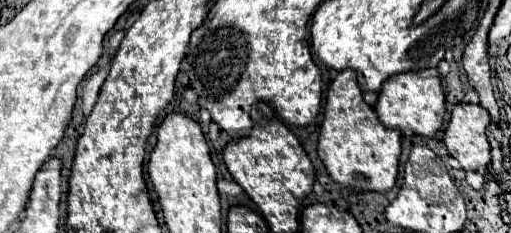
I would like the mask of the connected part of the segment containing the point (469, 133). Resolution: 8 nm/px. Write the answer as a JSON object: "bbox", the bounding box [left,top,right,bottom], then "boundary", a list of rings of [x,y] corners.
{"bbox":[443,104,491,172],"boundary":[[[457,104],[453,108],[443,142],[463,170],[477,172],[489,166],[491,148],[485,136],[489,122],[489,112],[479,104]]]}

